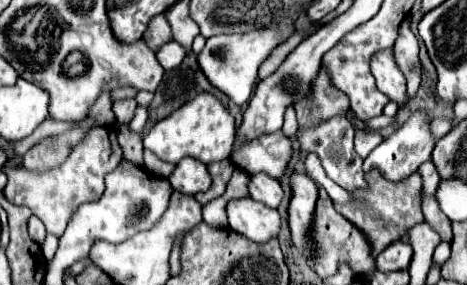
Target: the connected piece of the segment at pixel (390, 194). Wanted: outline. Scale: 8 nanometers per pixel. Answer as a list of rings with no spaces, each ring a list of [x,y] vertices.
[[[370,172],[370,174],[366,174],[366,180],[370,184],[368,190],[352,192],[354,198],[362,202],[362,208],[338,206],[338,204],[334,204],[334,206],[338,208],[340,214],[344,214],[350,222],[354,222],[370,238],[374,254],[380,254],[390,243],[400,239],[402,234],[408,232],[408,228],[412,228],[414,224],[420,224],[424,220],[422,208],[420,208],[422,176],[420,176],[420,172],[416,172],[406,182],[394,184],[394,182],[386,180],[382,174]]]

